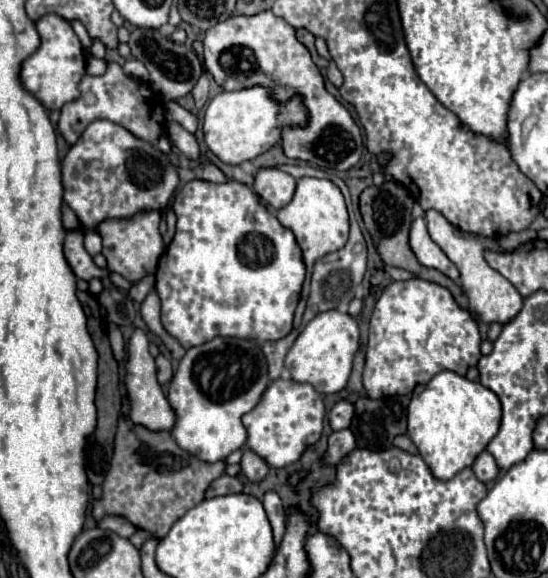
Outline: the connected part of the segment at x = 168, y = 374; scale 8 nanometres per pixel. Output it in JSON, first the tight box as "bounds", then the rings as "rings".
{"bounds":[156,355,172,383],"rings":[[[164,355],[156,357],[156,367],[158,367],[158,383],[166,383],[172,379],[172,365]]]}

